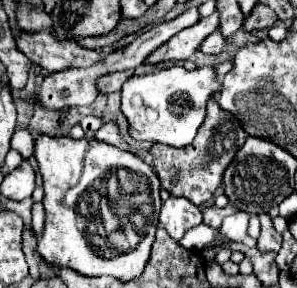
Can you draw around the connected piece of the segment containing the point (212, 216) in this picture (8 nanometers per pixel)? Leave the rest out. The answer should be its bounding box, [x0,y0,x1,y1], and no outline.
[203,204,237,228]

